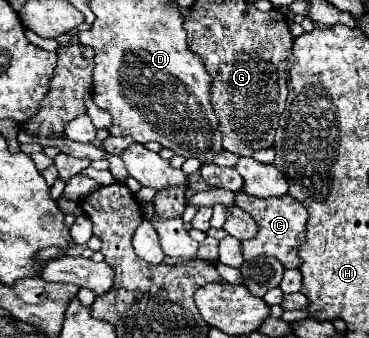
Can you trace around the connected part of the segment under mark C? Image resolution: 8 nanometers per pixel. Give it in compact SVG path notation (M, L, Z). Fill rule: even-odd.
M239 191L235 195L235 205L241 207L243 211L247 211L255 223L259 225L259 231L253 239L243 241L243 257L245 261L257 259L261 255L267 257L275 257L283 263L285 269L297 269L301 265L301 257L299 257L299 247L305 243L305 233L307 233L307 219L309 213L305 211L305 207L293 199L291 195L281 195L281 197L267 197L267 199L257 199L245 191Z

